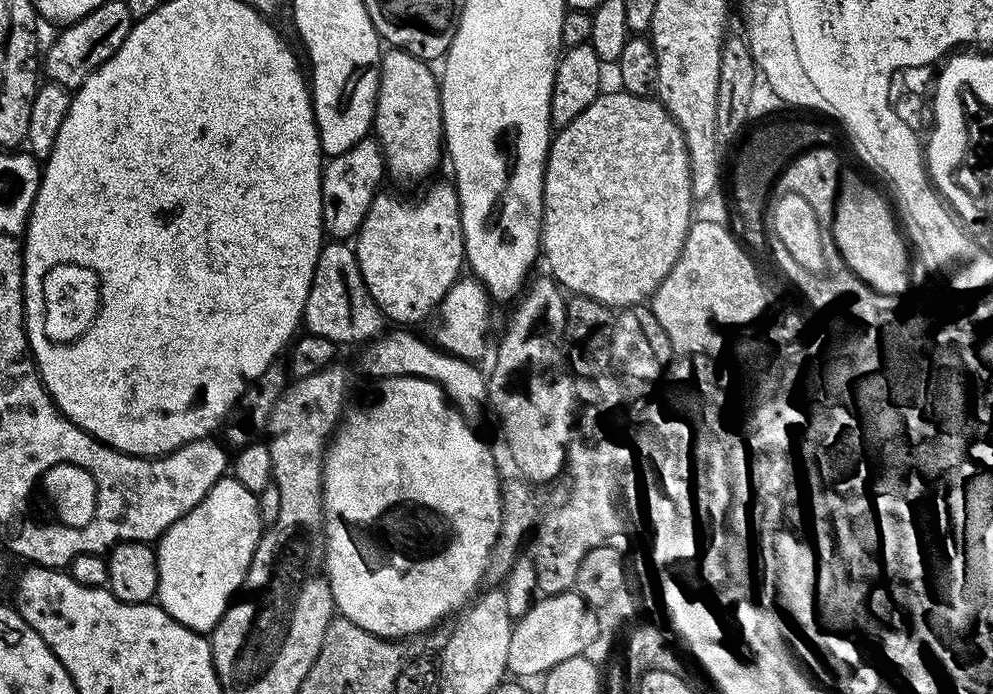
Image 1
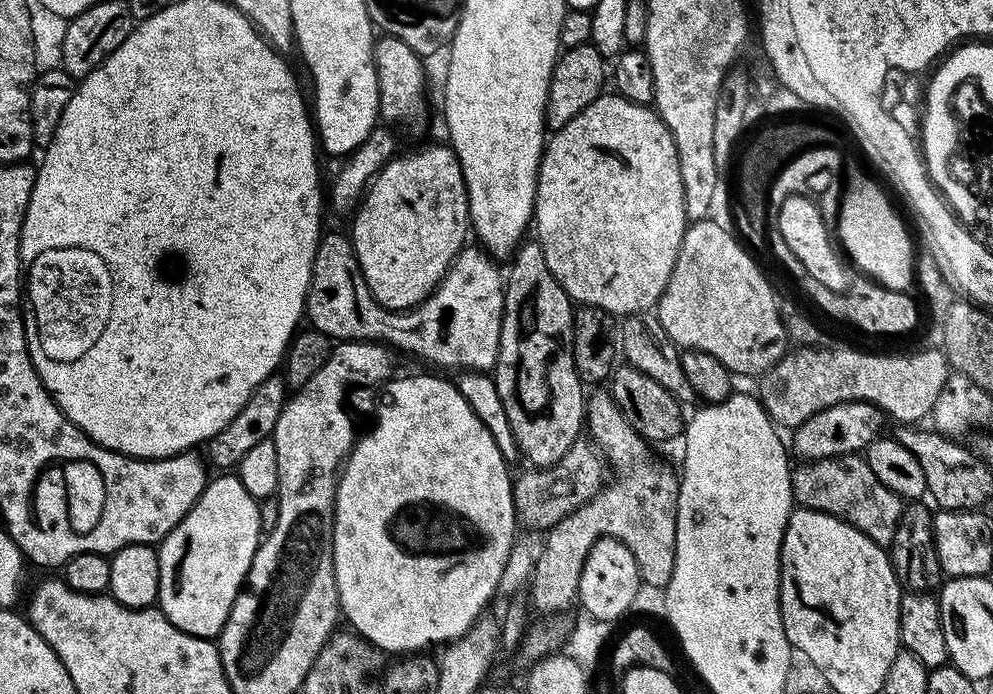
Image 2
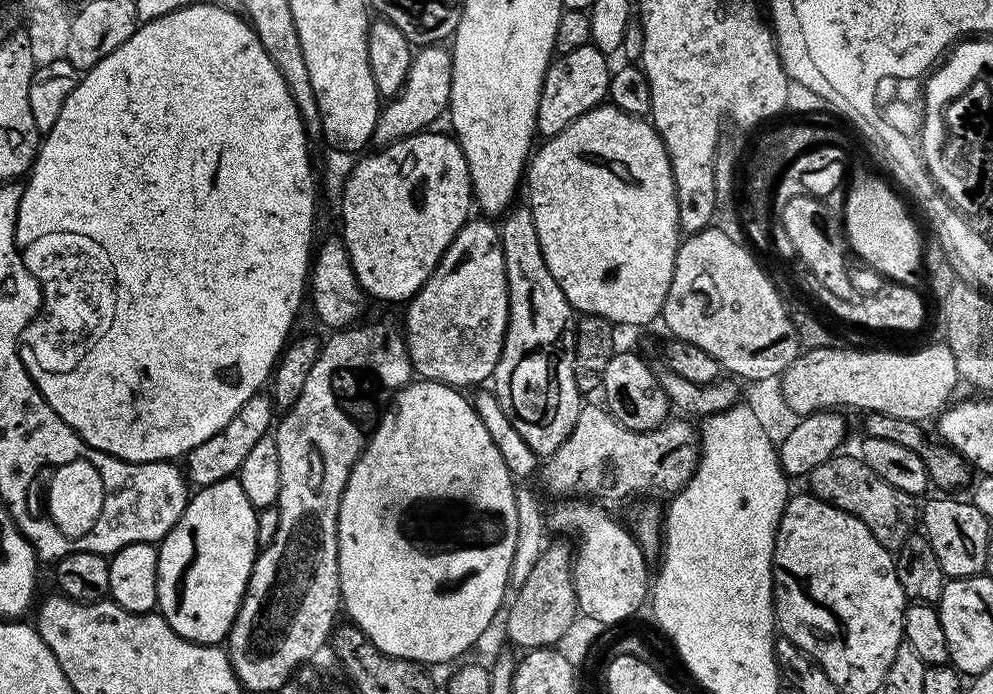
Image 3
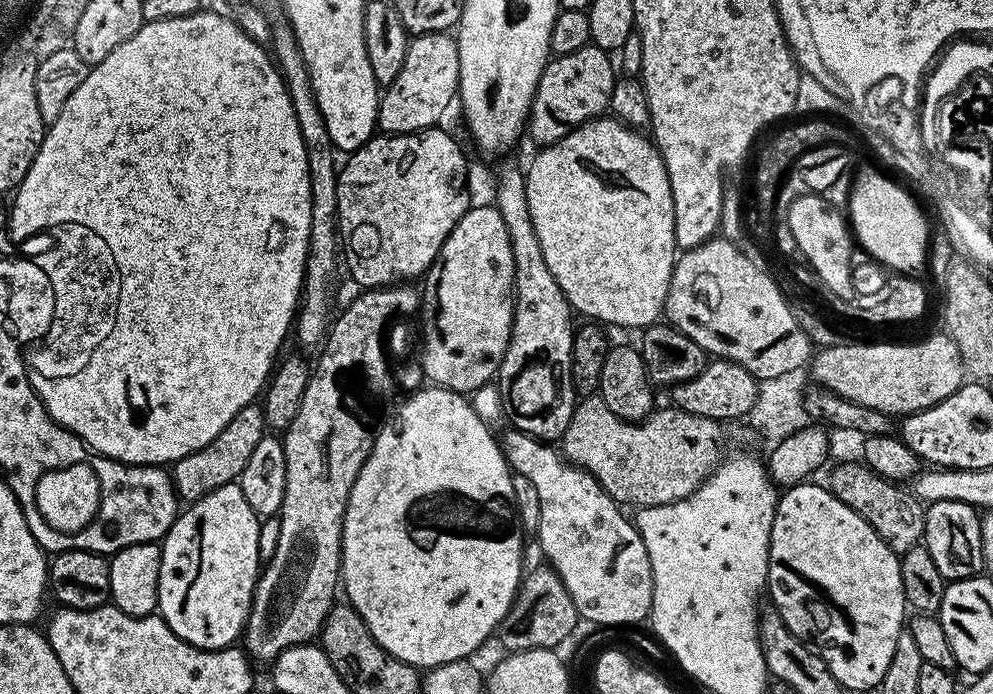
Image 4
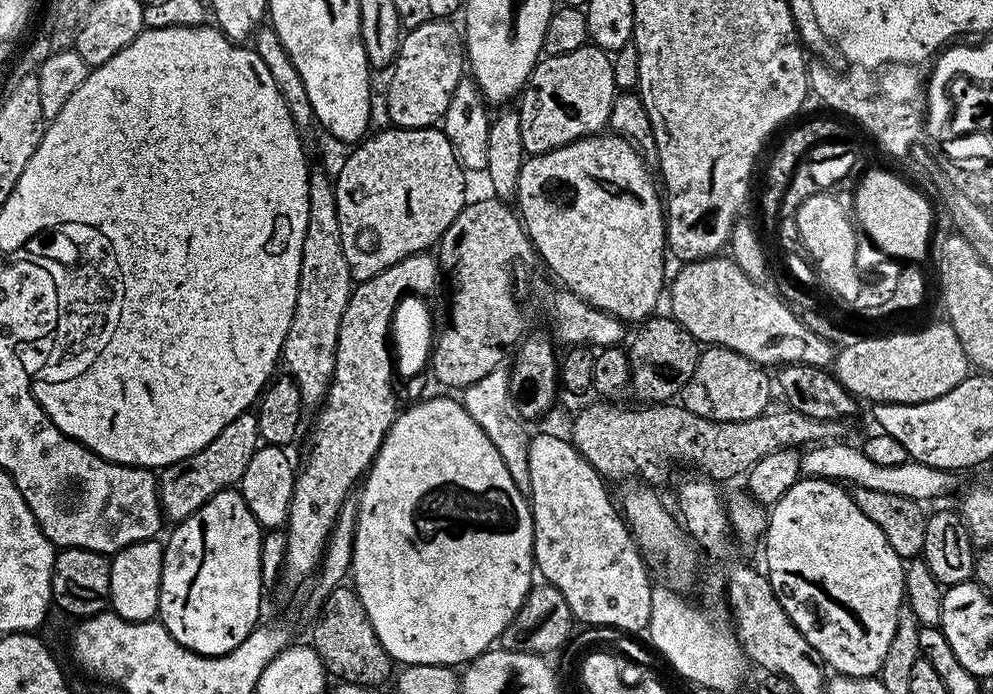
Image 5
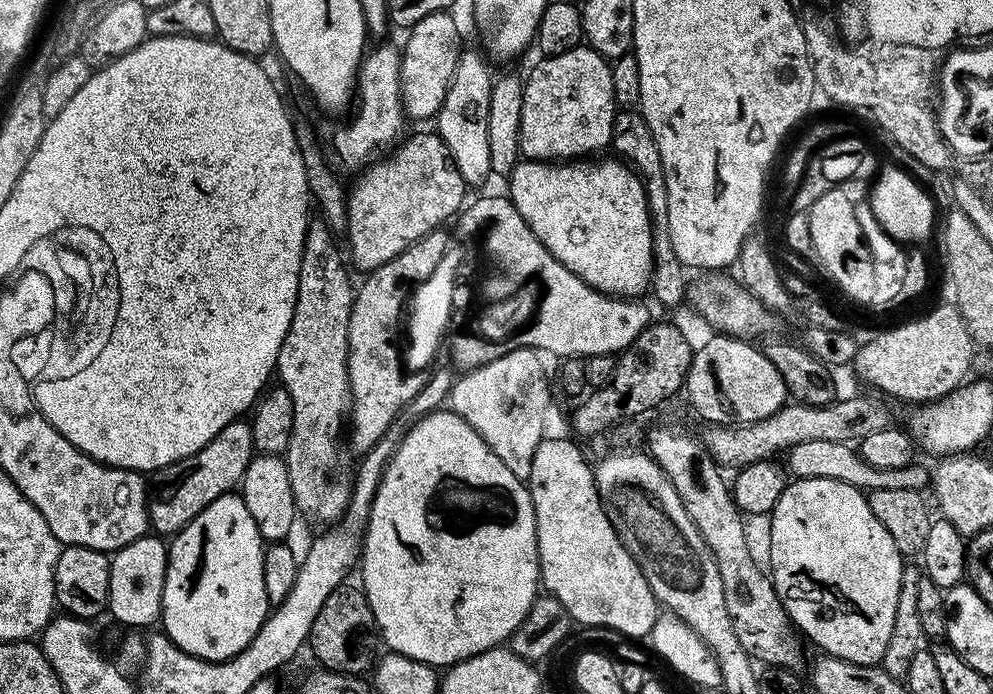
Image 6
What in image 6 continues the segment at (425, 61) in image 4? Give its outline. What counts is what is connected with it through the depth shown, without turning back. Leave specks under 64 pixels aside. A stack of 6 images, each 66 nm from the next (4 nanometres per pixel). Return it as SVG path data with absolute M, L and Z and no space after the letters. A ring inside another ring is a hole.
M451 11L426 14L407 29L408 41L402 44L400 54L400 97L404 103L404 111L416 120L430 121L437 115L450 90L455 68L459 64L462 44L460 44L460 28L452 17Z

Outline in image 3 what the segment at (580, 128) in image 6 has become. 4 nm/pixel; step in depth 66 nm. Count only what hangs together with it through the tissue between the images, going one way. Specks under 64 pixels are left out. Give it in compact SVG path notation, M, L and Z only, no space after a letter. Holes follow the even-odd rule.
M591 43L582 46L582 50L573 50L571 54L557 55L553 59L544 75L538 98L536 130L541 137L547 138L566 130L574 118L594 110L608 100L608 83L612 77L608 60L609 57Z

